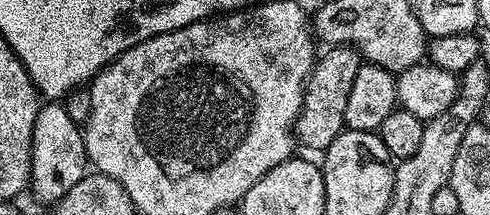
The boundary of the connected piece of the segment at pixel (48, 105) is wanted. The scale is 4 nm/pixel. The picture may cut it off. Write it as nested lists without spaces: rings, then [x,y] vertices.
[[[49,100],[38,109],[33,129],[33,147],[31,148],[31,166],[34,169],[37,192],[41,198],[55,198],[58,194],[66,195],[81,177],[87,173],[87,159],[85,156],[85,135],[82,127],[67,116],[64,105],[57,100]]]

